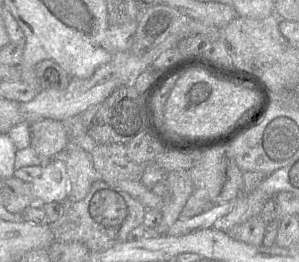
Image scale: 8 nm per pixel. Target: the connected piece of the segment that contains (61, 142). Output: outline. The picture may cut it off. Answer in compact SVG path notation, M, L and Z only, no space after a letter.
M42 119L30 124L30 146L44 161L53 159L68 145L68 135L61 121Z

